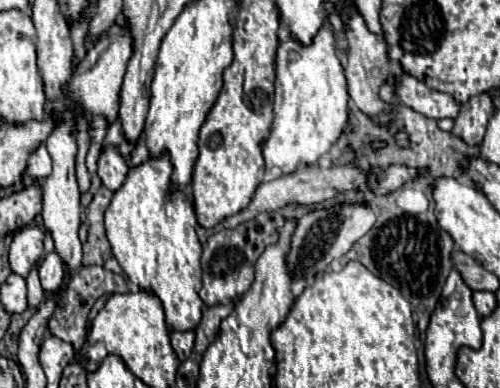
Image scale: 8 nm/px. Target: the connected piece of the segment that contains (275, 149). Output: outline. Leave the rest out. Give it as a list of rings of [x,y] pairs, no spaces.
[[[325,24],[311,46],[301,46],[295,38],[279,44],[275,58],[275,102],[271,136],[263,144],[265,168],[281,168],[283,174],[295,172],[299,164],[311,166],[331,150],[347,122],[347,82],[335,50],[333,28]]]

